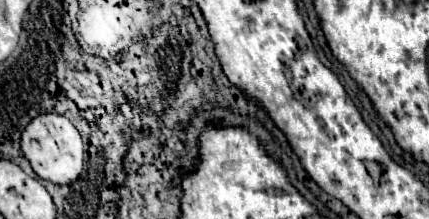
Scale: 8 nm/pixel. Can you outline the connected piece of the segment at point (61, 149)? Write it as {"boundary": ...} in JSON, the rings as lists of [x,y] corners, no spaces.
{"boundary":[[[41,114],[29,122],[21,136],[21,150],[31,162],[35,174],[59,186],[71,186],[83,172],[83,140],[77,128],[59,114]]]}

